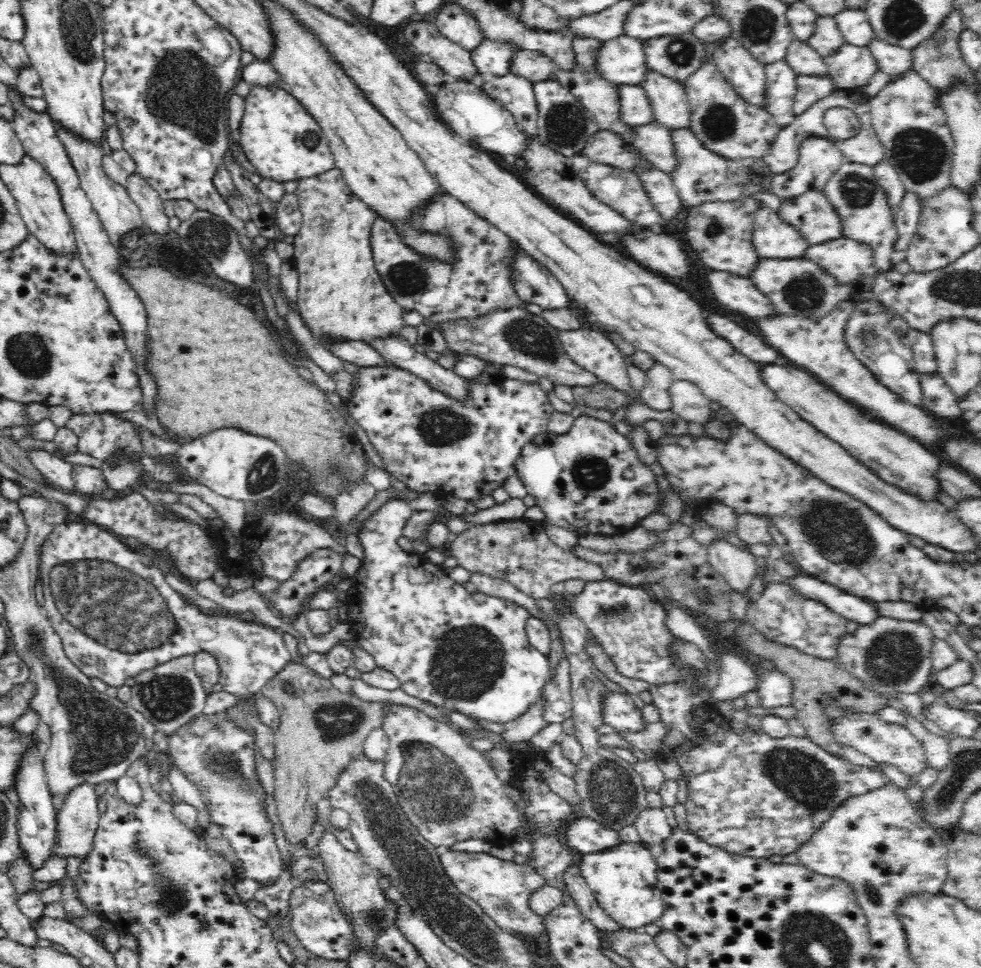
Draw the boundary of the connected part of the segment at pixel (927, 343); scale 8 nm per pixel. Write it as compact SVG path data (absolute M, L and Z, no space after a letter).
M908 329L906 338L913 352L915 369L924 374L934 375L938 372L936 355L933 347L932 335L918 329Z

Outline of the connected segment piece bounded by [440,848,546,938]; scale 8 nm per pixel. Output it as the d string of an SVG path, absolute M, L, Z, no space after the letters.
M440 849L444 870L450 875L458 890L475 900L501 929L510 928L527 936L546 933L542 916L534 914L528 907L529 895L544 885L534 869L527 863L518 865L514 861L501 860L486 852L465 852L464 850Z

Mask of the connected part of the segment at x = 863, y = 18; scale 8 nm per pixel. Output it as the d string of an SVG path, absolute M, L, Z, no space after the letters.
M844 10L834 15L836 24L848 44L852 46L868 47L874 41L875 32L864 10Z

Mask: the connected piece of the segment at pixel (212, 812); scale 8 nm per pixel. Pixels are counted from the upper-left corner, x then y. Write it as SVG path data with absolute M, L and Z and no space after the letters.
M228 709L222 712L200 712L192 720L184 722L176 730L167 734L166 750L150 748L142 756L143 763L147 769L154 768L160 778L168 780L172 772L182 774L190 784L196 786L196 792L206 808L206 814L214 826L220 828L220 834L230 842L234 848L240 864L245 870L244 876L264 882L268 885L276 880L282 870L282 860L276 845L276 834L274 834L274 822L270 820L268 812L268 792L260 782L258 770L256 770L256 746L253 736L245 730L234 718L234 711Z

